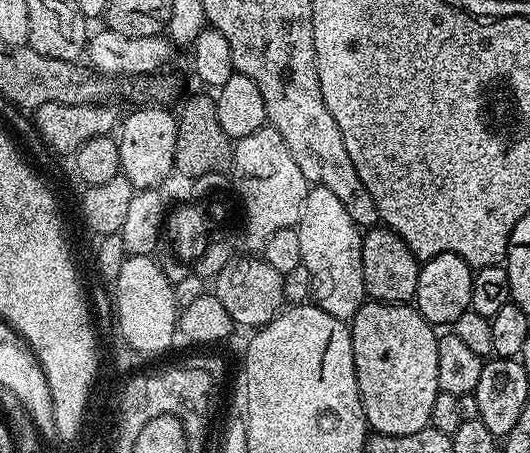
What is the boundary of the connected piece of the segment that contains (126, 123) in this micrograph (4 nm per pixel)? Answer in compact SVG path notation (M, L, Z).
M138 106L125 113L116 139L120 146L121 175L140 188L158 188L166 175L174 172L176 154L176 130L178 122L175 113L166 106Z

